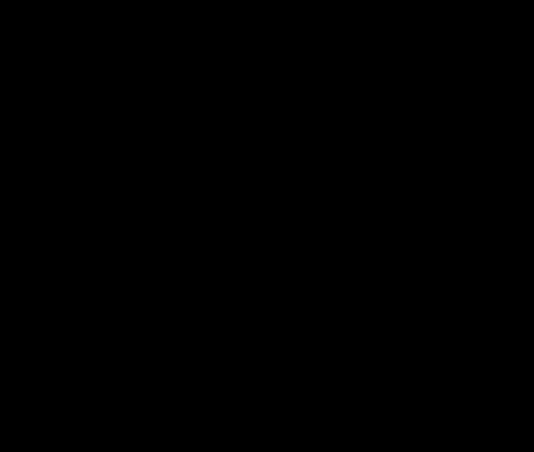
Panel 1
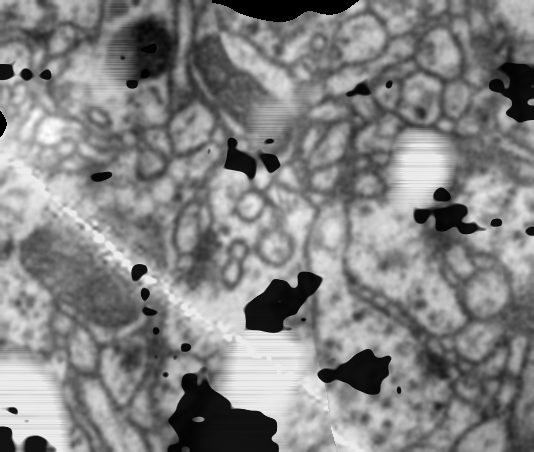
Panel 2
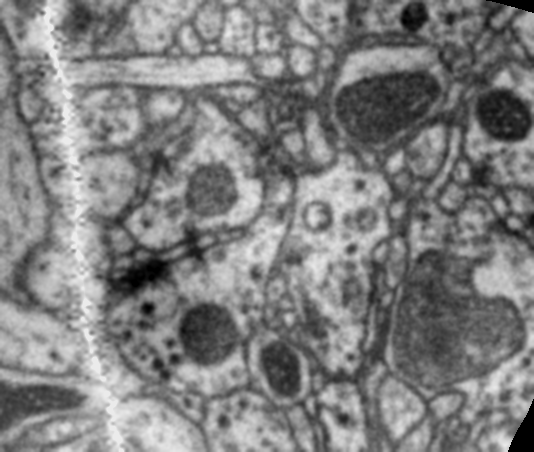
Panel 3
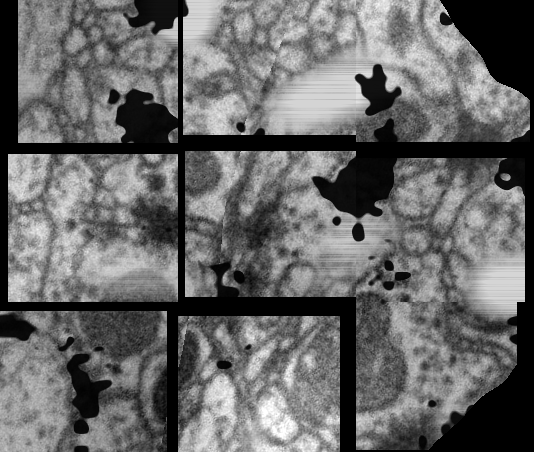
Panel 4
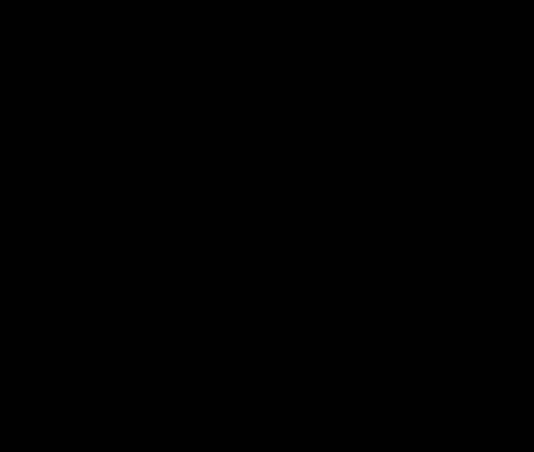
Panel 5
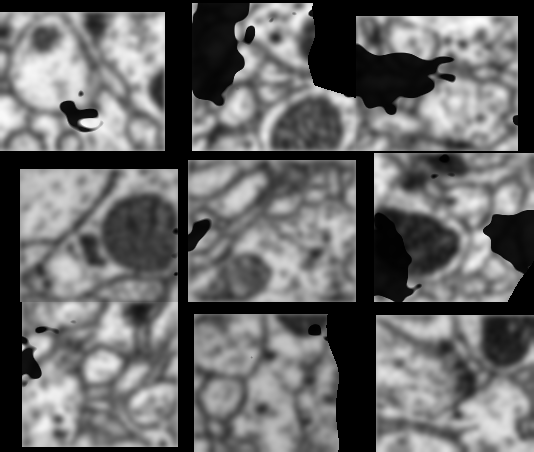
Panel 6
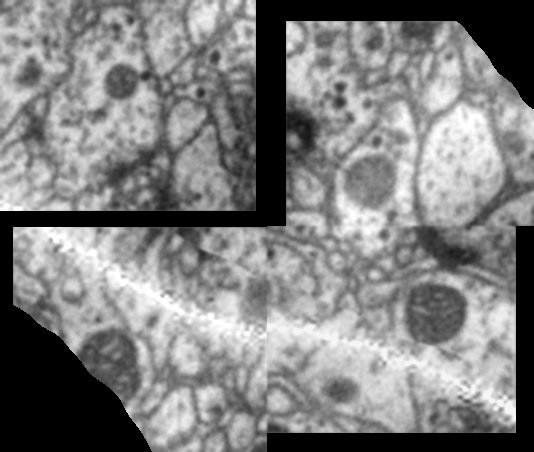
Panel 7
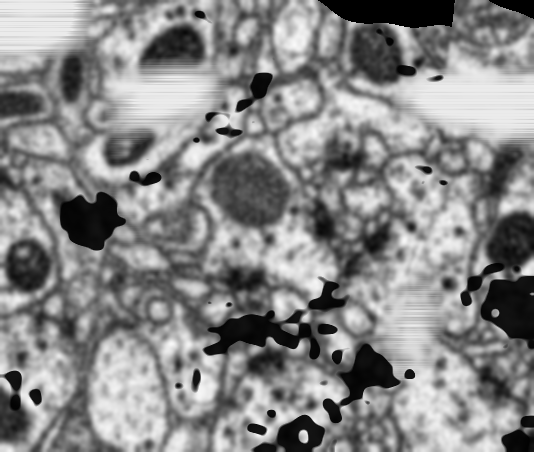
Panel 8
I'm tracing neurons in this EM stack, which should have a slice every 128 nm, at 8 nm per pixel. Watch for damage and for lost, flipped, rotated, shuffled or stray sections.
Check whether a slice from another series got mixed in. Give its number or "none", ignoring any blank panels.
none

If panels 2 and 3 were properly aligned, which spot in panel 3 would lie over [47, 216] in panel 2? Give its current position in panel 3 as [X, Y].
[517, 302]

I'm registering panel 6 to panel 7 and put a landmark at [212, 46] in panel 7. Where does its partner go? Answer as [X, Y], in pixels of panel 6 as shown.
[167, 371]

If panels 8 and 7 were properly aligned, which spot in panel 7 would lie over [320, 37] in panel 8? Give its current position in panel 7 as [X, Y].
[149, 409]

